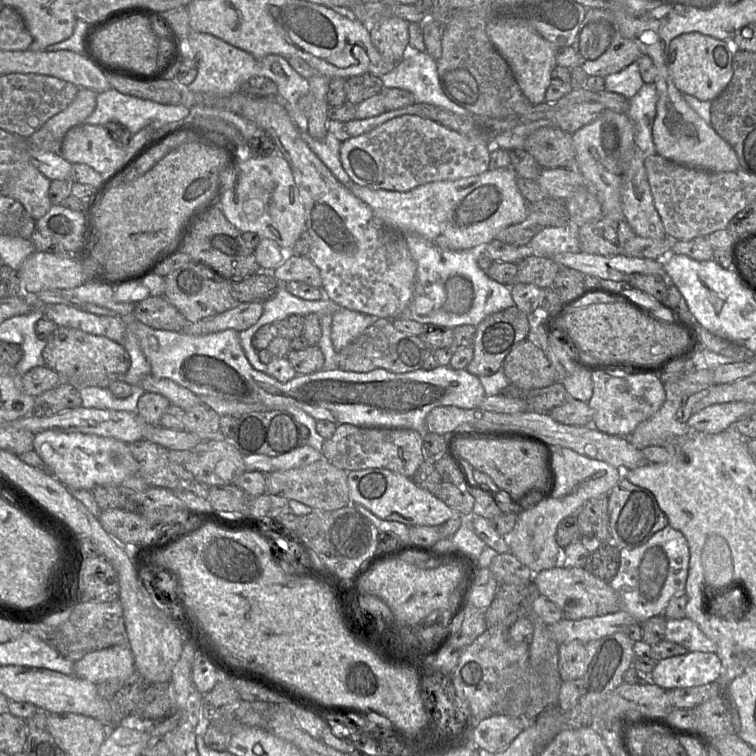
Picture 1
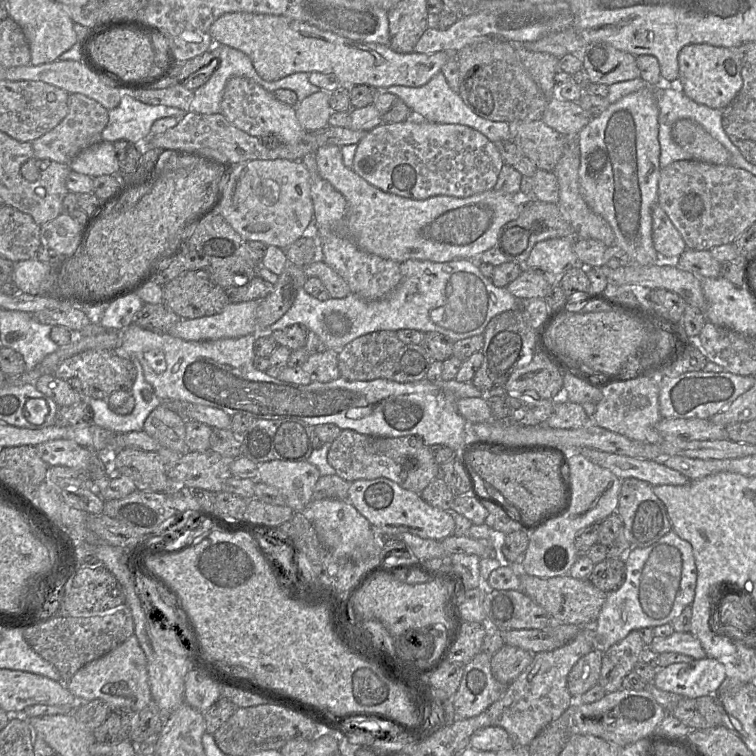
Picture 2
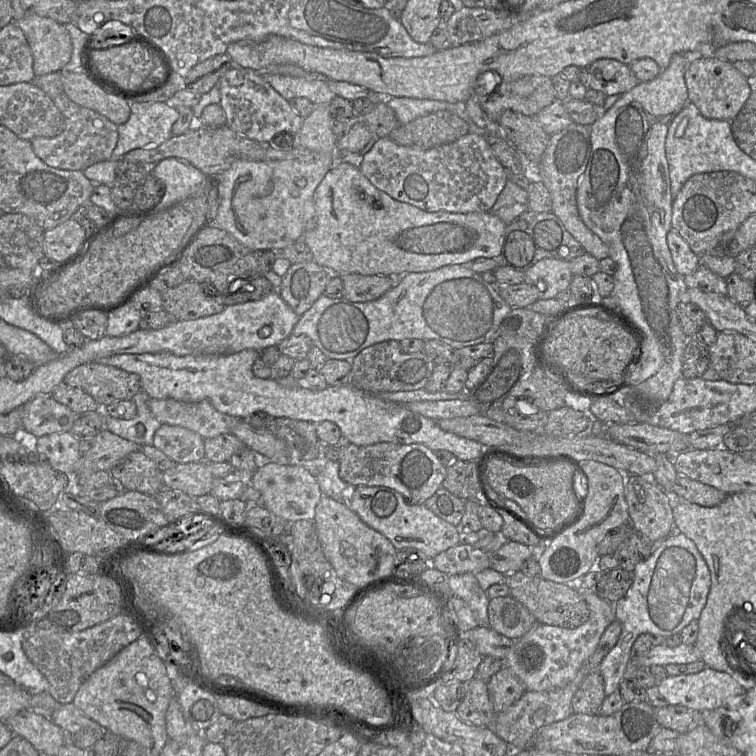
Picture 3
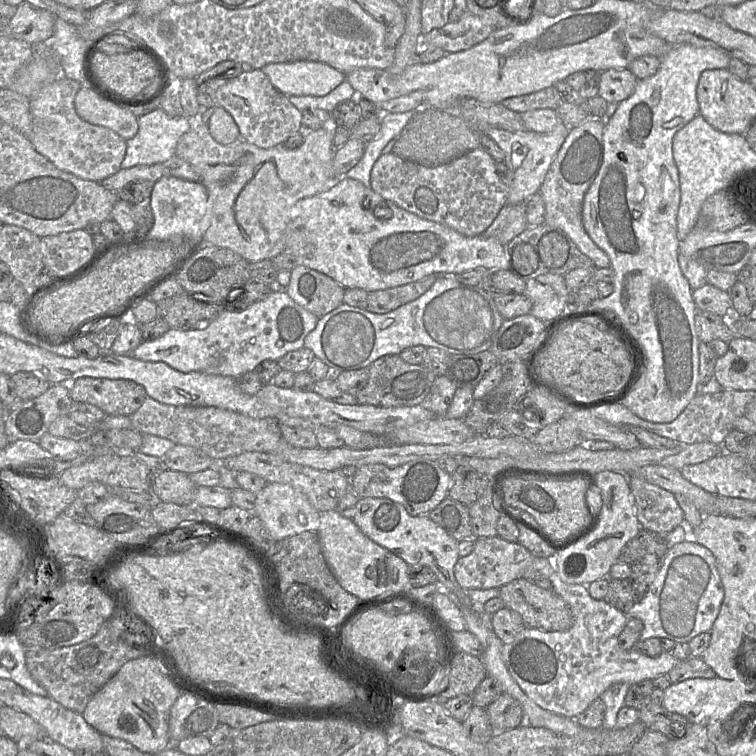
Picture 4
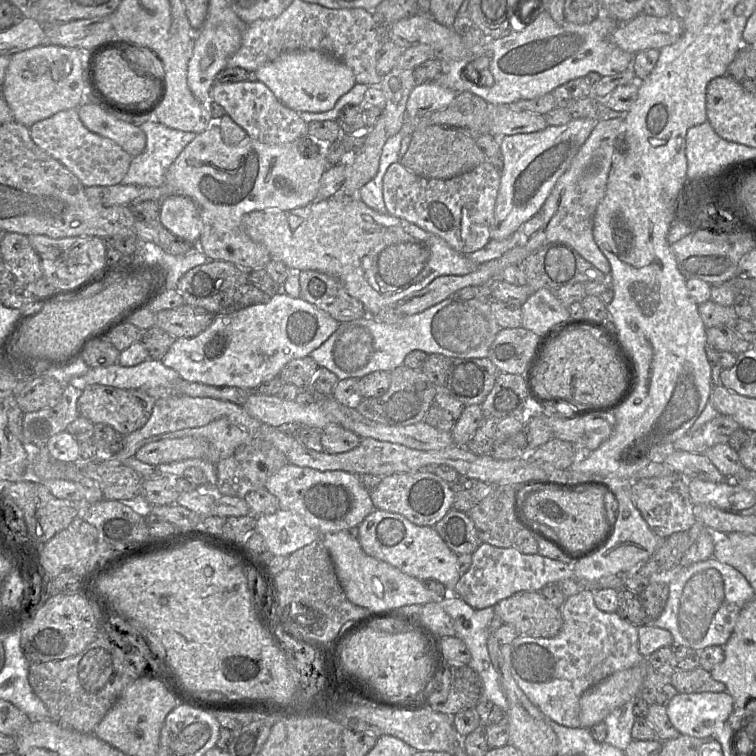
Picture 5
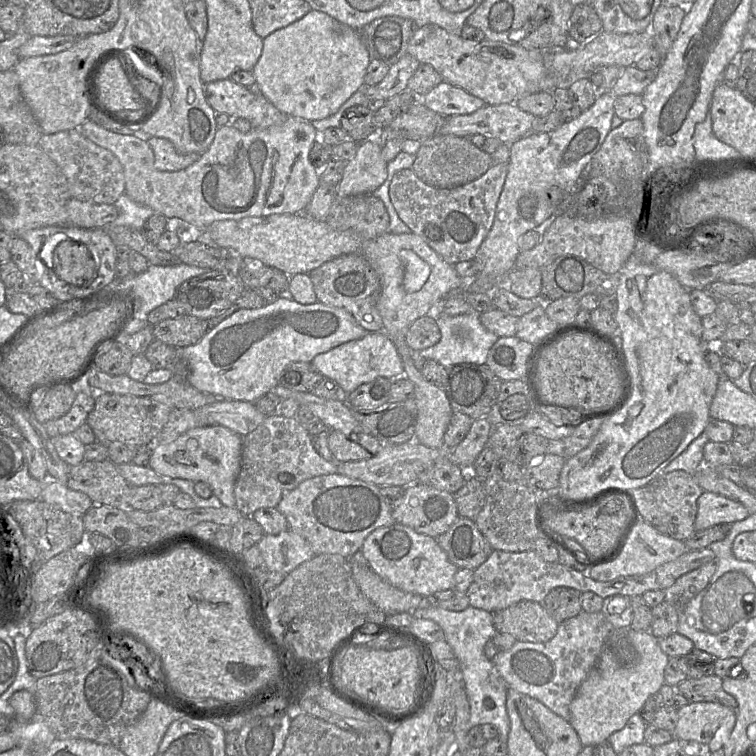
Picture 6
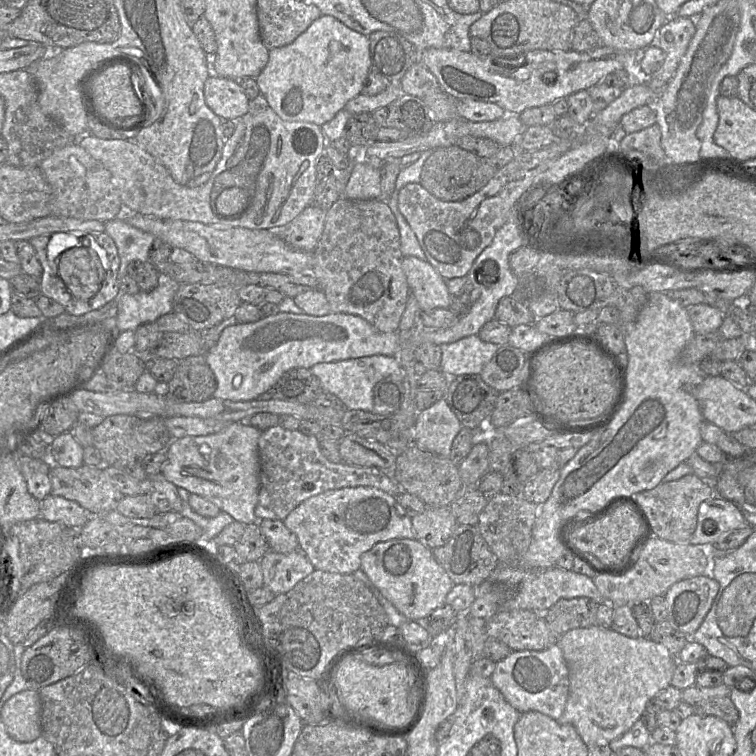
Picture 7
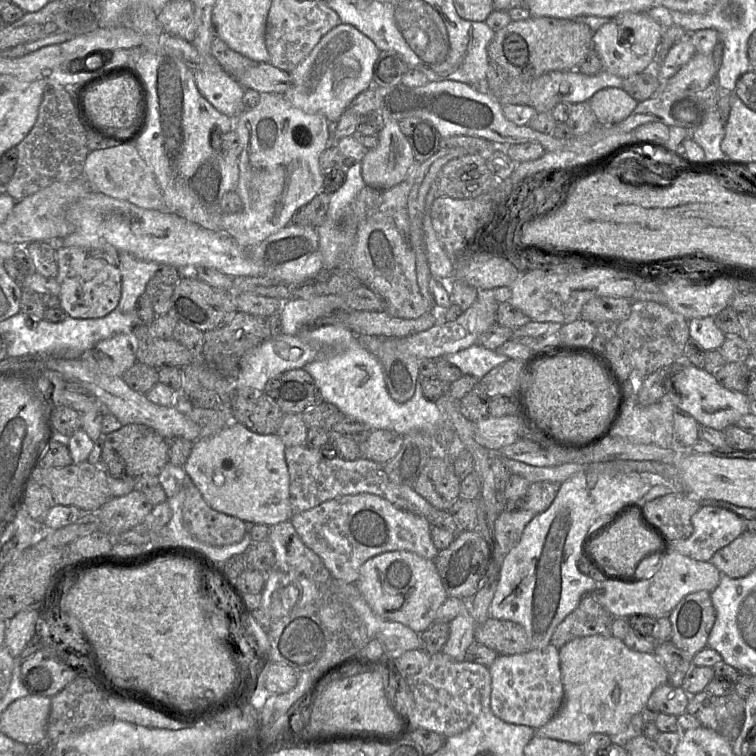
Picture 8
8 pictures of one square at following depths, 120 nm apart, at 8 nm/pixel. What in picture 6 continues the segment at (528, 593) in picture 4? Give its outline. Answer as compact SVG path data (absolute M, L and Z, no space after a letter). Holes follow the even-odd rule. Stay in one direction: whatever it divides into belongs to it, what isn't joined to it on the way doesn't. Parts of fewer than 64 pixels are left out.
M520 601L492 614L496 632L511 634L516 641L545 643L557 633L558 622L542 603Z

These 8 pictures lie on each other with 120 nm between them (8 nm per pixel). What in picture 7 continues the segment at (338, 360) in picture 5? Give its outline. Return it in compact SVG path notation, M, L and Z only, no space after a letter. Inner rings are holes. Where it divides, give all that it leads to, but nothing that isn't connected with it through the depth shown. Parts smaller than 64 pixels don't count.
M478 335L464 337L440 346L440 370L448 377L480 374L498 349L494 343L484 342ZM373 355L335 362L318 363L310 368L319 379L323 390L337 396L348 410L356 409L374 413L373 388L387 376L397 376L402 382L403 371L395 356Z

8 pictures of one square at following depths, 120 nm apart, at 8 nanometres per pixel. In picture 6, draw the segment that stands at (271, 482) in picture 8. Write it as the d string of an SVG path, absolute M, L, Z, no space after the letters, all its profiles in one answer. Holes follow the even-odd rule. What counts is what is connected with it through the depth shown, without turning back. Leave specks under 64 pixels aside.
M198 426L175 440L153 446L148 466L165 479L205 482L222 505L235 507L234 487L241 469L243 437L221 426Z

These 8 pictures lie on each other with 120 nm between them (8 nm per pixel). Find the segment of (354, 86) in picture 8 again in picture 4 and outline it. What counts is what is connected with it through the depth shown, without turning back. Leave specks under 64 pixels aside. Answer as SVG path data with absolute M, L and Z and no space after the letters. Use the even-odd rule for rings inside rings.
M316 61L269 63L261 70L284 95L325 96L345 81L344 73Z

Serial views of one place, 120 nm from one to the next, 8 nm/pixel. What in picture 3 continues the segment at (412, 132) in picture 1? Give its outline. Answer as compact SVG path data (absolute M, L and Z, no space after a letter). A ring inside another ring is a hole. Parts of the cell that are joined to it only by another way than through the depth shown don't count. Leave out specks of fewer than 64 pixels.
M473 132L453 142L428 149L400 146L390 137L382 137L377 139L372 148L363 156L359 170L377 189L395 200L411 204L426 212L490 212L508 180L507 170L493 154L486 135Z

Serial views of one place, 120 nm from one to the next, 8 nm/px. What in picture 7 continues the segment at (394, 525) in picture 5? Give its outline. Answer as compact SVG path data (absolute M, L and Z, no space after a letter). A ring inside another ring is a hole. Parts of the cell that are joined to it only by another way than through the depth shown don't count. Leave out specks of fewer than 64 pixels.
M392 539L376 543L361 557L361 569L381 594L409 621L427 619L430 614L446 604L446 598L453 587L453 582L437 562L433 551L418 539Z

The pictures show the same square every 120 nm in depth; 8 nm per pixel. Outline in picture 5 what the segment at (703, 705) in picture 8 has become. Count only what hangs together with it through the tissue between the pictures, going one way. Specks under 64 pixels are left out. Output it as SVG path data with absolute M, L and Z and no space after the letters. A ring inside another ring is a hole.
M702 667L689 671L677 669L669 682L678 693L727 692L725 684L714 680L711 673Z

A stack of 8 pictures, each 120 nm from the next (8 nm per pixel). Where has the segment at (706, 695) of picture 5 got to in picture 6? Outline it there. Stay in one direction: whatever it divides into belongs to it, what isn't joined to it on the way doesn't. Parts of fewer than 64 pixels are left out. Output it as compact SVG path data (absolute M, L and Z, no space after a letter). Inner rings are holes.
M690 702L677 713L674 737L704 744L713 753L727 743L736 723L735 710L717 702Z

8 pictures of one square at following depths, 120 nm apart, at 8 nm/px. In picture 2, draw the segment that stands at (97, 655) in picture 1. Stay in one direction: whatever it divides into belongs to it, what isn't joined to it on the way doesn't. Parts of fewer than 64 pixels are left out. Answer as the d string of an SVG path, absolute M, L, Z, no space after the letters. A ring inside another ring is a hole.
M135 635L130 636L106 655L84 665L65 684L79 701L100 699L109 706L110 712L139 711L153 702L147 659Z

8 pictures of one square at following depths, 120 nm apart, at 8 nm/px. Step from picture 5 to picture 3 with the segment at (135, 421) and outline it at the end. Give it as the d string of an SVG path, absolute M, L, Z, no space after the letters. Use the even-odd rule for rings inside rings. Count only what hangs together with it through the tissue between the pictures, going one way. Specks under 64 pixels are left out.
M97 361L75 367L64 377L63 382L88 393L100 407L122 400L133 400L142 389L137 374Z

